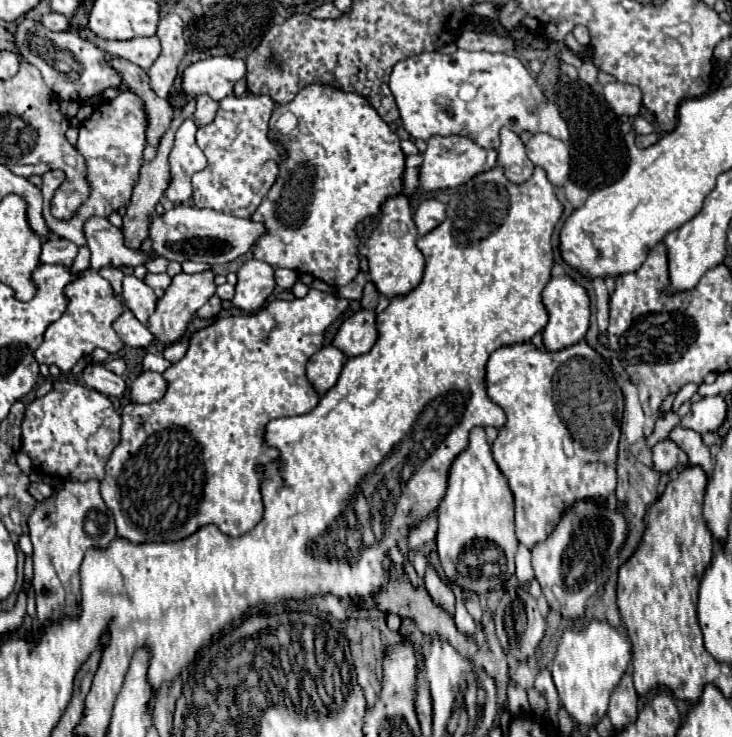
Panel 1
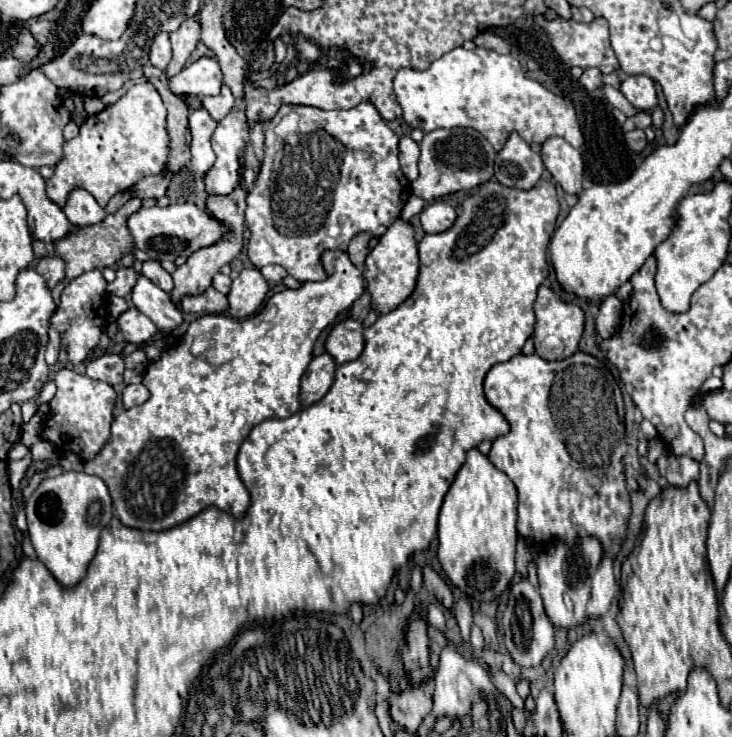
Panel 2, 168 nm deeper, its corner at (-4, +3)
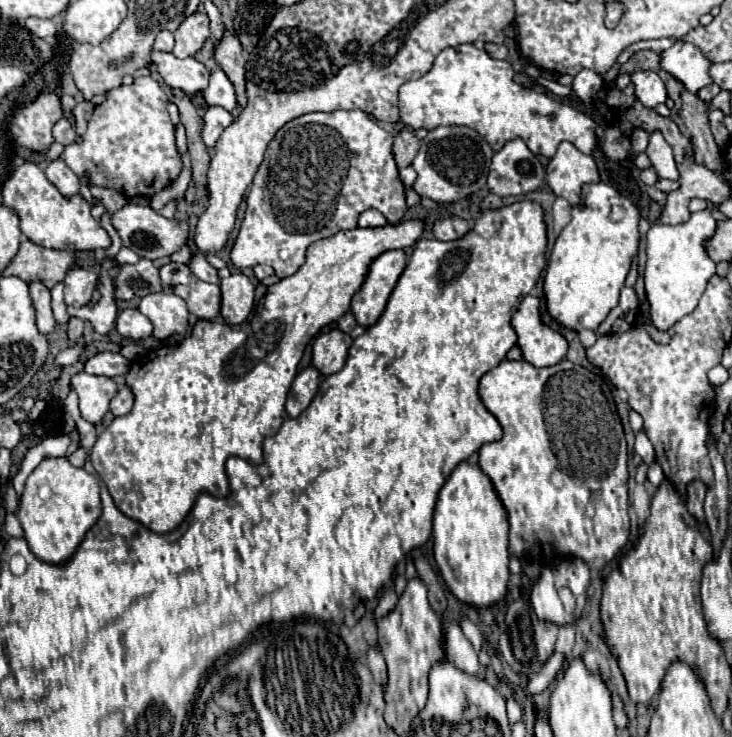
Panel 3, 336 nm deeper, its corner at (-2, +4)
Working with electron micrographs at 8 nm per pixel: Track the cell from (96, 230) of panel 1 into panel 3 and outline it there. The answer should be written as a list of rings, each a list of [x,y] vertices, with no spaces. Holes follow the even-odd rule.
[[[56,158],[46,162],[44,172],[48,176],[48,180],[64,194],[64,196],[72,196],[78,192],[78,176],[66,166],[64,160]]]

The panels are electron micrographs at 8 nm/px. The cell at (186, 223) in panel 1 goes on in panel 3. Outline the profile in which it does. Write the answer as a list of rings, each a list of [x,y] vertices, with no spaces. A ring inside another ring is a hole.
[[[126,204],[124,208],[116,210],[110,216],[112,226],[116,228],[118,236],[122,238],[122,244],[130,250],[134,250],[138,256],[156,260],[162,256],[170,256],[172,252],[180,250],[188,242],[188,224],[186,222],[176,222],[176,220],[166,220],[158,216],[150,206],[138,206],[138,204]]]

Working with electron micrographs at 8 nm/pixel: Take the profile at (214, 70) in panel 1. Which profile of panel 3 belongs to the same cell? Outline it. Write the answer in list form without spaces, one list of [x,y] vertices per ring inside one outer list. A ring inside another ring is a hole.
[[[152,50],[150,60],[170,88],[180,88],[188,96],[204,90],[208,84],[210,72],[206,70],[206,66],[202,62],[198,62],[192,56],[176,58],[172,52]]]

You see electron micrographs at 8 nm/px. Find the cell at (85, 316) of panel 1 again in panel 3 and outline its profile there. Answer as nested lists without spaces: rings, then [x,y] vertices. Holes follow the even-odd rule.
[[[72,268],[64,278],[64,302],[67,306],[80,308],[92,300],[98,286],[98,272],[92,268]]]

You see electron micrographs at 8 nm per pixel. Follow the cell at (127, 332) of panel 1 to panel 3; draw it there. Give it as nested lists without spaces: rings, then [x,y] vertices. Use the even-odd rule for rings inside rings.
[[[126,308],[116,318],[116,330],[124,338],[146,340],[152,336],[152,322],[138,308]]]

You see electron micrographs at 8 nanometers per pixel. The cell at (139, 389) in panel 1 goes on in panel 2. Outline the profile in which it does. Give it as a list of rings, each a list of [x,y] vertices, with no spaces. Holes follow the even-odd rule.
[[[136,383],[136,385],[126,385],[124,393],[122,393],[122,401],[124,407],[134,407],[134,405],[142,405],[144,401],[150,399],[150,391],[146,389],[144,383]]]

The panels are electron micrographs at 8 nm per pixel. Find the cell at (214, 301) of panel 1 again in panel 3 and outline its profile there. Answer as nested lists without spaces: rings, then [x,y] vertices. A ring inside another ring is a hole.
[[[168,262],[160,268],[164,292],[186,300],[190,314],[204,320],[214,320],[220,312],[220,286],[198,280],[186,264]]]

